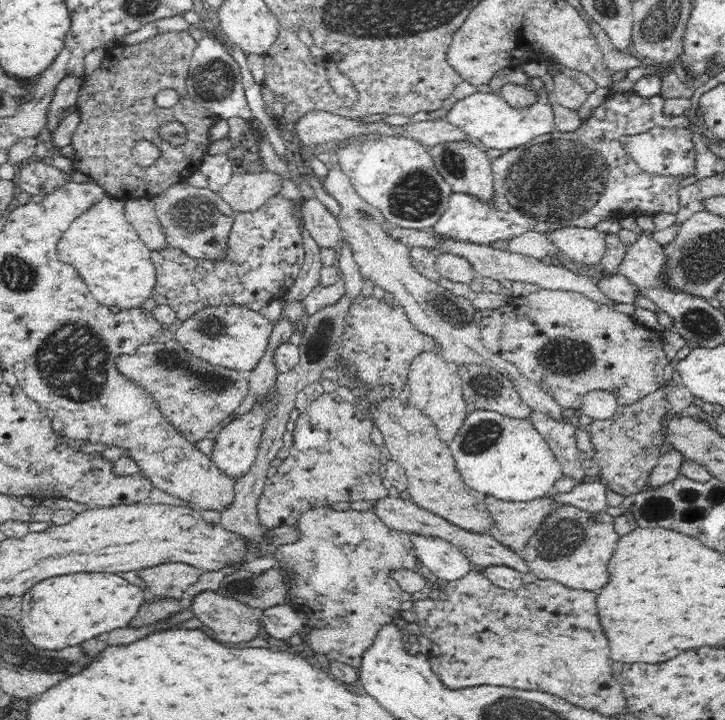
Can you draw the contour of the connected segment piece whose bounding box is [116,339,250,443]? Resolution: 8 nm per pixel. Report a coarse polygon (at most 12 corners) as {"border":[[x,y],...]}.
{"border":[[175,339],[122,354],[120,373],[193,443],[250,391]]}

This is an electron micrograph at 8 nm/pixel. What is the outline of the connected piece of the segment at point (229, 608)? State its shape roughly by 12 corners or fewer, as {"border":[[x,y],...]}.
{"border":[[217,591],[190,604],[220,642],[248,642],[260,619],[252,607]]}

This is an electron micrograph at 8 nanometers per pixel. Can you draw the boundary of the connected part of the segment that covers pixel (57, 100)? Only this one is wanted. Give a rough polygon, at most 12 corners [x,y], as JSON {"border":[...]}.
{"border":[[66,74],[50,102],[45,135],[75,104],[83,79]]}

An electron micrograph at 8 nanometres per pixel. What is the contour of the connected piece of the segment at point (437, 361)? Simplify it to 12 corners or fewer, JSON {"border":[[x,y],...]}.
{"border":[[440,354],[412,360],[413,406],[450,444],[469,414],[463,380]]}

